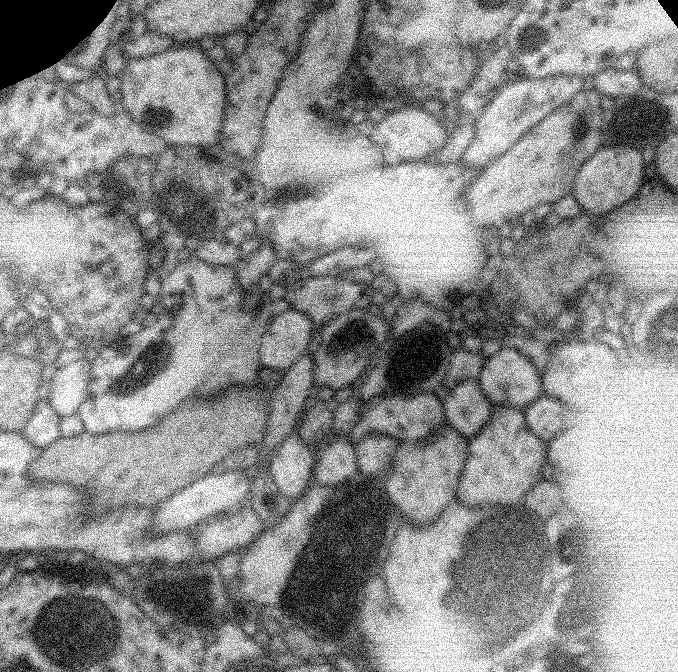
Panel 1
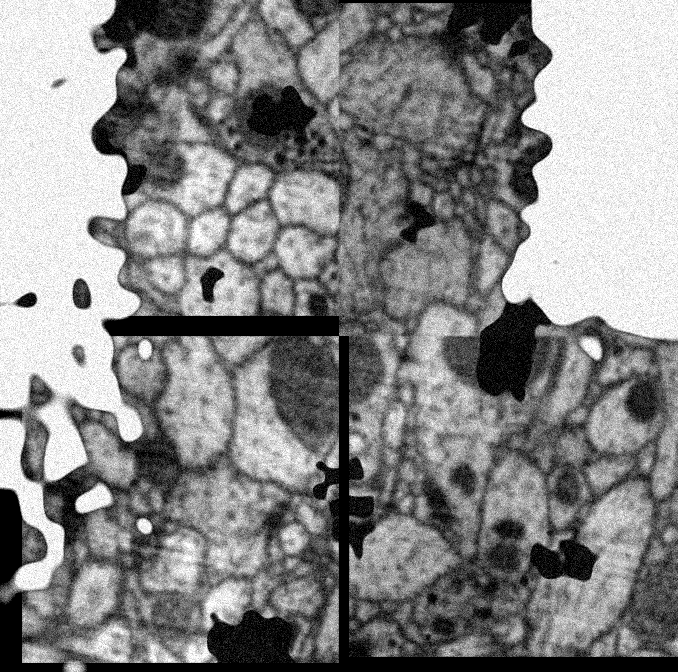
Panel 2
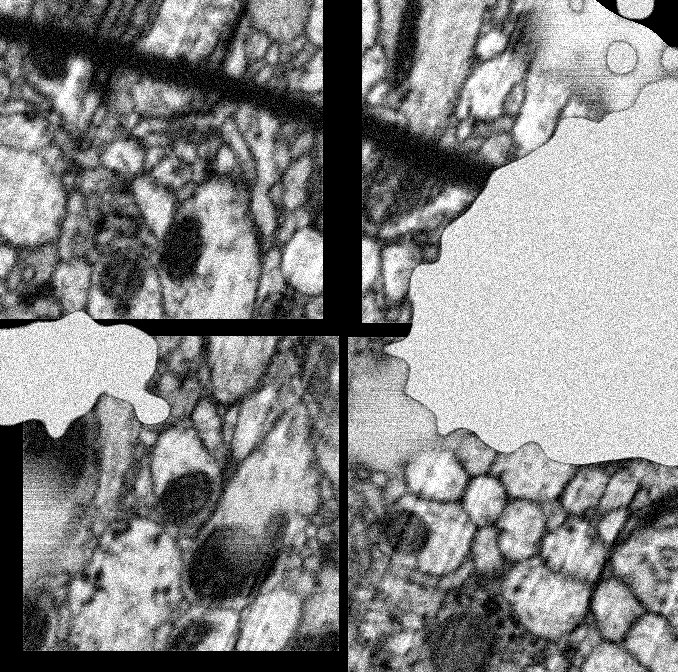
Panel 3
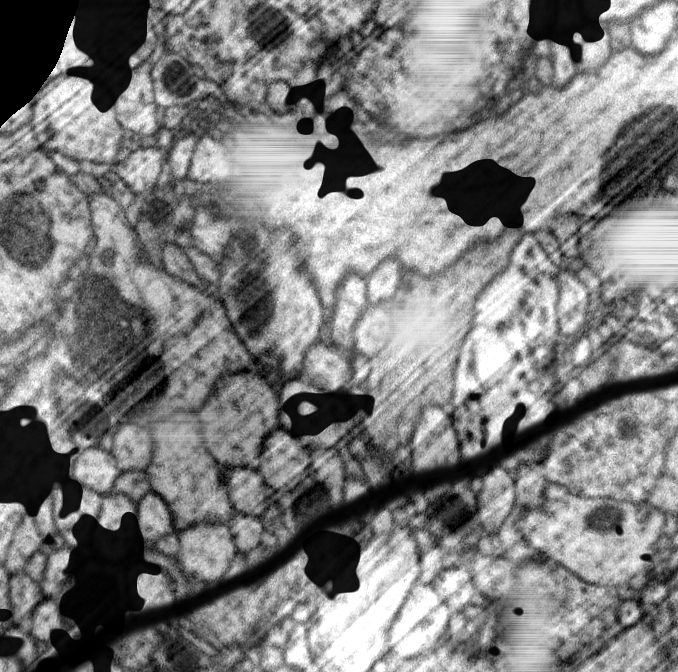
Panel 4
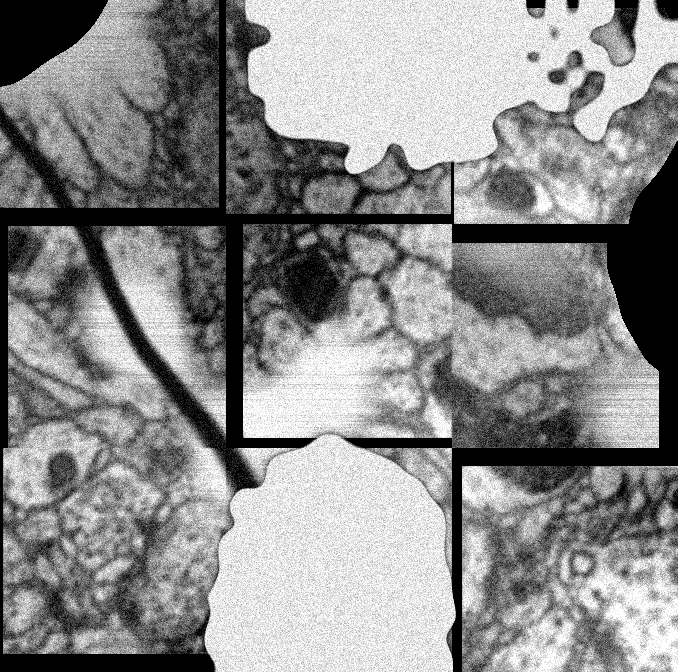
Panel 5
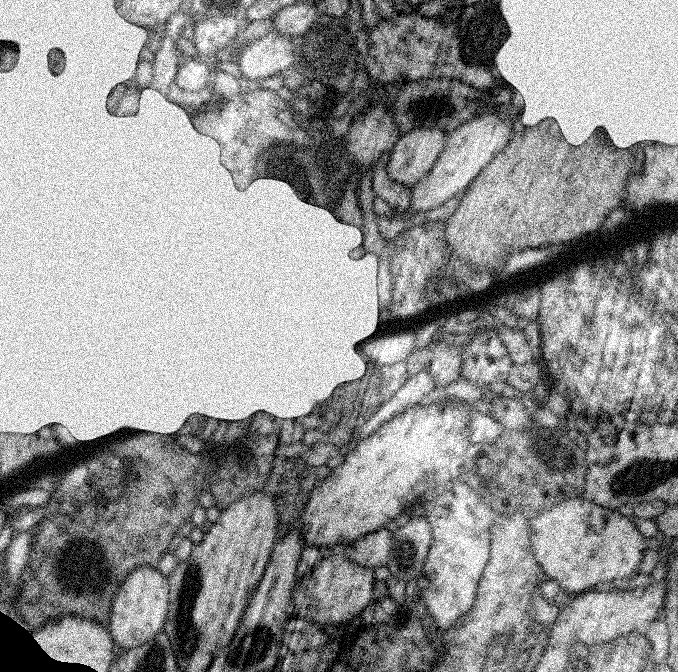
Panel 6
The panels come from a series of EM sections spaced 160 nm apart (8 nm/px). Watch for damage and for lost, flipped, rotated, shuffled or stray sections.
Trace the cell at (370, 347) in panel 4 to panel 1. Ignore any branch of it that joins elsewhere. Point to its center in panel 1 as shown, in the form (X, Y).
(291, 467)

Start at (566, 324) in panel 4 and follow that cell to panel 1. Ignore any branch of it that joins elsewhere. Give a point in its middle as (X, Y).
(69, 384)

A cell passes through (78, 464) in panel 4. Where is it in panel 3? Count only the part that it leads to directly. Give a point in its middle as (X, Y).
(575, 549)

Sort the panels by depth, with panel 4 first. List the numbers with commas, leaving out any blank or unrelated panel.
4, 5, 1, 6, 2, 3

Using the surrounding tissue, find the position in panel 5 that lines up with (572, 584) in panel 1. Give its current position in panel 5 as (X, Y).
(562, 196)

